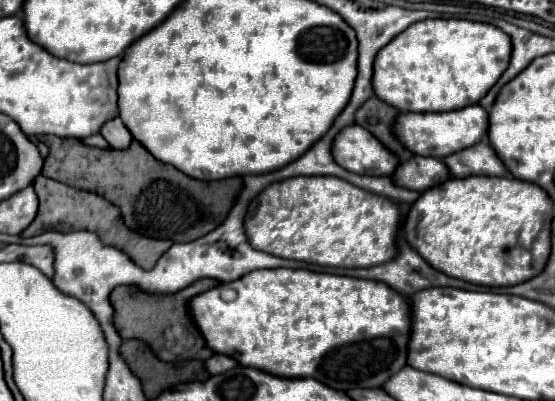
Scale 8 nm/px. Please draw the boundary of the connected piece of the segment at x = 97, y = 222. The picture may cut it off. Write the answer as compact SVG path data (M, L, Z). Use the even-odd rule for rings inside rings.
M38 175L34 179L34 189L40 199L40 207L38 207L36 219L22 233L24 237L44 233L44 231L72 231L72 229L94 231L106 245L114 245L114 247L126 251L136 261L136 265L140 265L142 269L152 269L156 265L156 261L172 247L172 243L168 239L152 239L152 237L146 237L146 235L140 235L140 233L128 229L122 221L120 209L96 193L68 187L64 183L48 179L44 175Z

